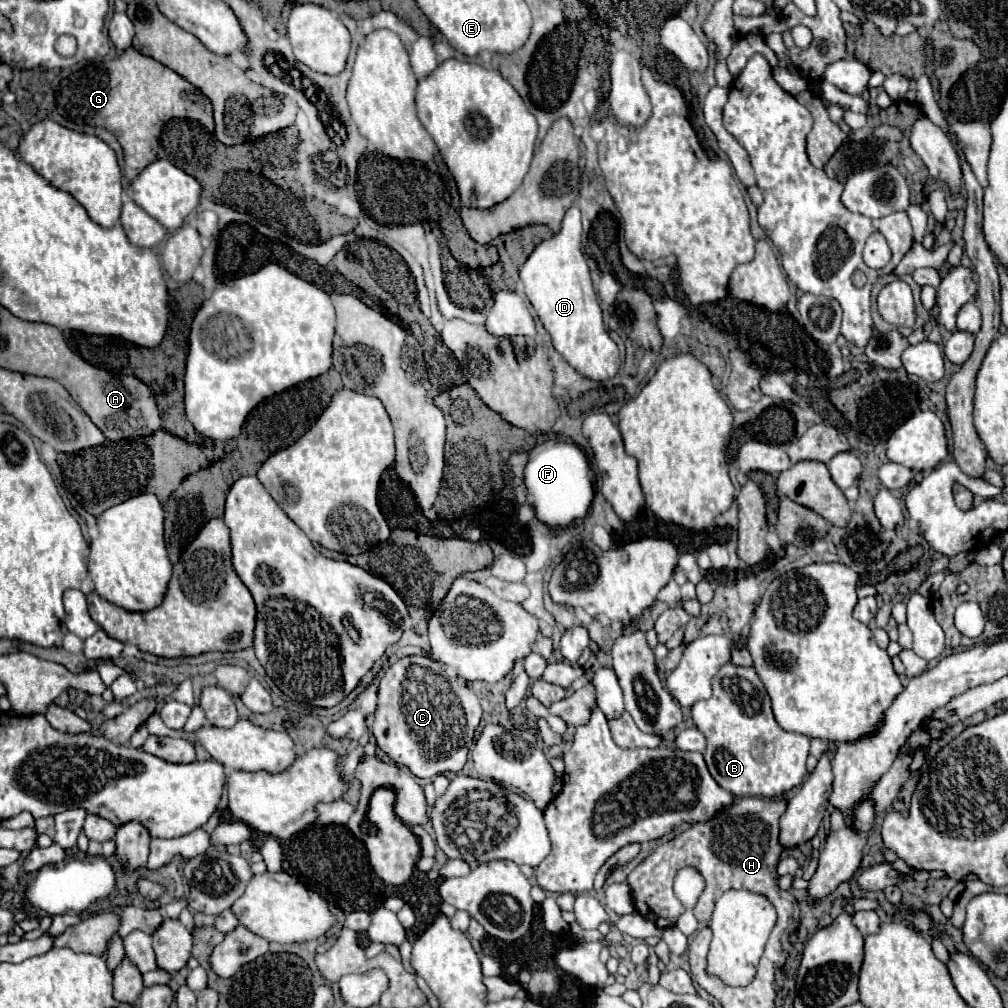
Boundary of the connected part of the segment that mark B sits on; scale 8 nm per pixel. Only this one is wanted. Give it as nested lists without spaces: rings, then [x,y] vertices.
[[[732,662],[722,666],[718,674],[712,678],[712,698],[700,700],[692,706],[692,720],[708,740],[708,746],[704,750],[704,760],[708,764],[710,774],[726,792],[734,796],[776,798],[800,786],[804,776],[808,774],[806,758],[810,750],[810,740],[800,734],[790,734],[778,726],[770,708],[770,696],[754,668],[734,666]]]

